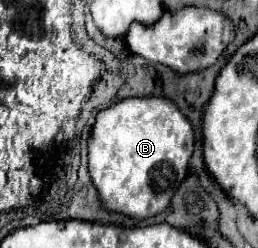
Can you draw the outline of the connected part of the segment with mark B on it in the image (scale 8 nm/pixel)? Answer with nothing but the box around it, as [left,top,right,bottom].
[88,97,194,219]

